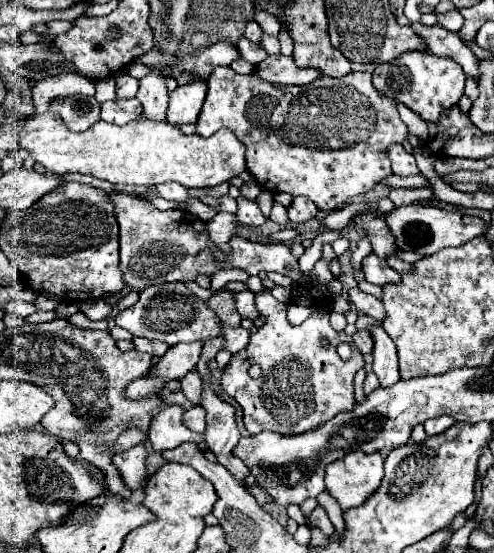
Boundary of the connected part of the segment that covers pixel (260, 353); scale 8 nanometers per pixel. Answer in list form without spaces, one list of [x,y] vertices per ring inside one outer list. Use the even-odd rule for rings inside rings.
[[[269,291],[255,293],[255,307],[257,307],[259,315],[265,319],[267,327],[261,327],[257,333],[251,335],[247,347],[231,357],[231,361],[227,363],[227,367],[223,369],[223,375],[221,375],[221,389],[243,407],[245,429],[249,433],[275,431],[281,435],[295,435],[295,433],[311,431],[313,427],[319,427],[321,423],[327,423],[329,419],[333,419],[333,415],[337,415],[341,411],[351,411],[355,407],[353,377],[365,363],[363,355],[355,349],[353,339],[347,333],[337,333],[329,325],[329,313],[311,313],[301,325],[291,325],[285,317],[289,305],[273,299],[273,295]],[[323,339],[327,339],[327,343],[329,343],[327,347],[323,347],[323,343],[321,343]],[[343,341],[351,343],[351,349],[353,349],[353,355],[349,361],[343,361],[337,355],[337,345]],[[251,365],[261,367],[259,379],[249,377]]]

